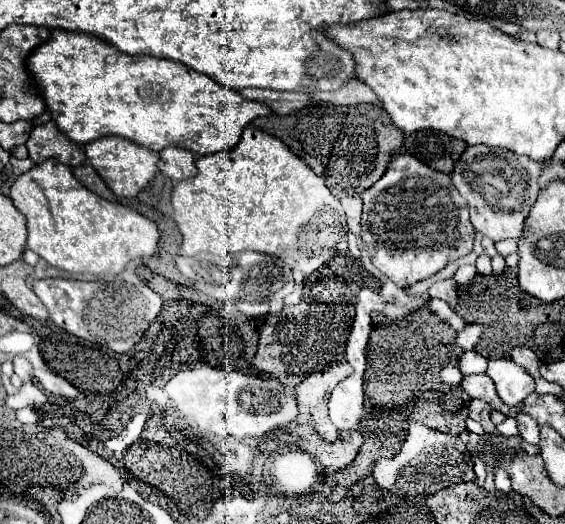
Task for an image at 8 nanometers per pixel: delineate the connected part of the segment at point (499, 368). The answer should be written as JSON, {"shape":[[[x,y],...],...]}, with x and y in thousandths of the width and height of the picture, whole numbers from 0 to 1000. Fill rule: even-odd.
{"shape":[[[864,685],[860,716],[874,727],[885,761],[899,773],[920,773],[945,746],[945,723],[906,685]]]}

